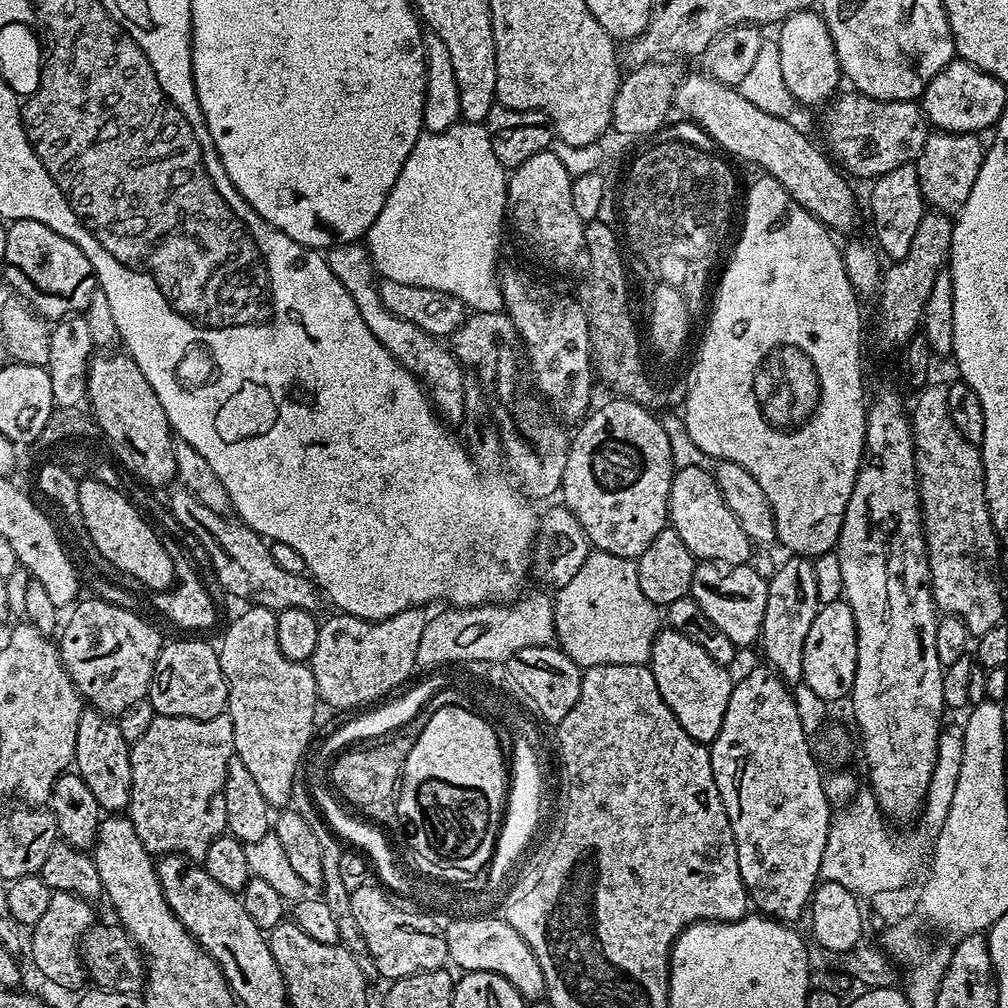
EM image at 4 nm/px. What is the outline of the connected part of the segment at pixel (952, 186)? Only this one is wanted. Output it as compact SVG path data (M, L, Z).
M937 131L929 135L914 161L918 170L918 186L929 209L949 214L959 213L966 198L970 198L970 190L974 190L978 170L982 170L986 144L980 140L983 139L975 132Z

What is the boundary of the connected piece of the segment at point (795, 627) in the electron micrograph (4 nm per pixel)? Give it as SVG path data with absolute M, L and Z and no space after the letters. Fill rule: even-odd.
M795 554L787 557L785 564L777 567L772 577L767 579L766 614L762 618L759 647L764 647L767 667L772 668L785 684L796 686L804 679L802 654L806 646L806 634L820 610L818 582L814 582L814 566L807 556Z

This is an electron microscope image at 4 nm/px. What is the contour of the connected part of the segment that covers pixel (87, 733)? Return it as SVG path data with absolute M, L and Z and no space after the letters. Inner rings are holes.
M91 706L85 707L78 722L74 771L86 786L90 786L90 794L98 798L98 806L105 813L120 814L127 809L132 797L130 745L122 738L122 731L113 717Z

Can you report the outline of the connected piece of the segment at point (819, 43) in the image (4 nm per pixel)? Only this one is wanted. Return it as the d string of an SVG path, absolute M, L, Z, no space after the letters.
M816 10L796 12L779 25L778 43L782 58L782 76L790 86L793 101L820 104L836 87L842 84L842 73L830 30L823 15Z

